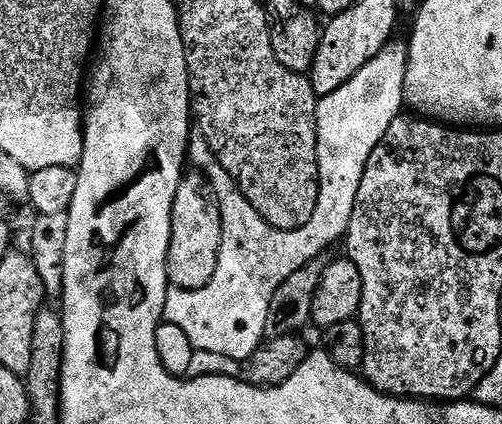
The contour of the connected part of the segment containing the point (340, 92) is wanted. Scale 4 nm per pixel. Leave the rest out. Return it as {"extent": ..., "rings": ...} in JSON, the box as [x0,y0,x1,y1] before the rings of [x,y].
{"extent":[161,42,408,362],"rings":[[[389,42],[366,66],[357,70],[357,74],[353,74],[353,78],[349,78],[345,86],[333,90],[333,94],[324,96],[318,101],[315,121],[319,131],[319,201],[313,218],[309,218],[305,226],[288,232],[273,227],[251,205],[249,198],[245,198],[232,173],[225,171],[222,166],[215,166],[215,169],[209,172],[211,186],[215,190],[216,198],[219,199],[219,209],[223,219],[223,237],[217,258],[217,270],[213,270],[213,278],[209,278],[209,282],[197,290],[171,286],[161,296],[162,319],[168,324],[177,326],[189,338],[191,347],[195,350],[210,350],[213,354],[225,354],[227,358],[245,362],[256,352],[267,336],[269,306],[281,282],[285,282],[289,274],[301,270],[301,266],[305,266],[309,261],[320,259],[324,255],[323,251],[330,244],[335,244],[338,240],[340,243],[346,237],[347,228],[351,225],[355,213],[355,205],[359,202],[359,187],[362,185],[371,155],[385,138],[391,123],[405,108],[403,87],[407,73],[408,45],[395,43]]]}

